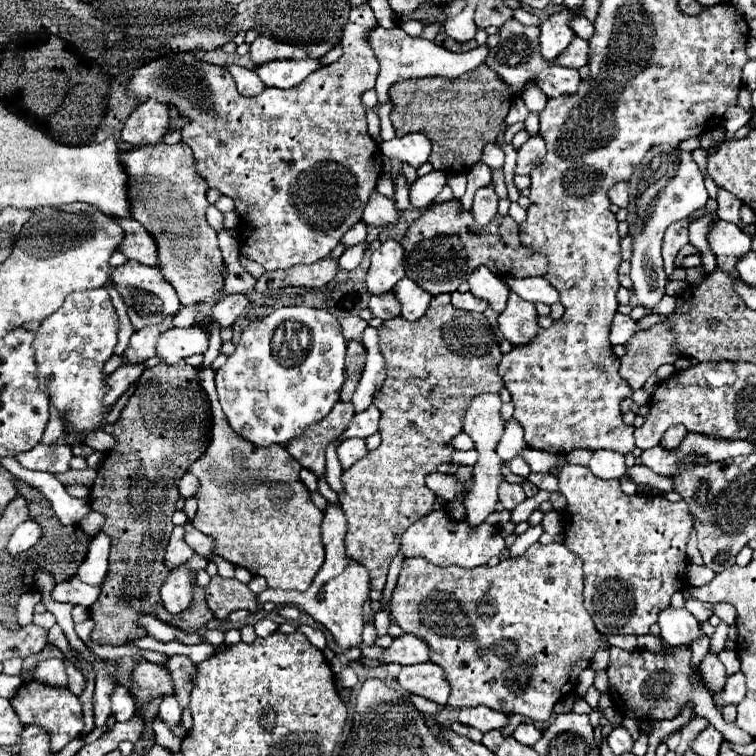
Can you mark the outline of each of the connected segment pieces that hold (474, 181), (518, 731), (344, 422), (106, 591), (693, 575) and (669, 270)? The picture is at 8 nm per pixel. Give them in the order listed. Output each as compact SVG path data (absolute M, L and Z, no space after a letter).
M478 161L470 173L468 173L468 189L466 189L466 195L464 195L464 201L462 203L462 209L470 209L472 207L472 197L476 193L476 189L488 185L492 181L492 171L490 167L484 163L484 161Z
M520 723L514 729L514 737L516 737L516 741L520 741L524 745L534 745L542 737L542 731L538 727L534 727L532 723Z
M338 401L338 405L334 405L330 415L322 423L318 421L318 425L312 425L310 429L306 429L306 437L300 437L298 441L290 441L290 445L286 445L288 453L294 459L298 459L302 467L310 469L316 477L324 477L326 475L326 447L338 437L342 437L354 413L356 411L352 403Z
M180 361L176 365L158 363L156 367L146 369L140 379L136 393L128 401L128 405L122 409L120 419L116 423L106 425L106 433L116 437L116 447L106 453L106 459L102 461L98 469L98 477L94 485L90 487L90 507L104 515L102 533L106 533L112 539L110 547L110 563L108 573L100 585L100 597L90 607L90 617L94 621L92 641L100 645L124 645L128 639L140 639L146 635L146 629L138 625L138 619L142 615L152 615L168 625L174 625L186 633L196 633L204 623L208 623L214 613L206 605L204 589L194 581L192 583L192 605L182 613L168 613L160 601L160 587L168 573L168 565L164 563L166 545L172 533L172 515L176 511L176 501L180 499L178 493L178 479L188 473L188 467L198 461L208 445L210 445L210 431L212 431L212 411L206 397L206 391L202 389L198 381L198 369L188 365L186 361Z
M688 565L688 581L692 585L704 585L714 579L714 571L710 571L706 565Z
M676 221L666 229L664 235L664 245L662 245L662 257L664 257L664 271L668 279L674 273L674 261L678 251L688 243L688 221Z

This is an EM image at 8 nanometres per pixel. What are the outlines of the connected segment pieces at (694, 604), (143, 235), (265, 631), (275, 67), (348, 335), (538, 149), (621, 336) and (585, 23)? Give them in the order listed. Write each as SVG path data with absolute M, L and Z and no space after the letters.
M686 597L686 605L684 605L694 617L698 617L698 621L706 621L712 615L712 605L710 603L702 603L694 597Z
M118 219L118 221L124 229L124 241L118 247L118 251L122 251L128 259L140 261L142 265L158 267L158 243L144 229L144 225L130 219Z
M260 619L260 621L254 625L254 629L256 629L256 635L258 635L258 637L268 637L272 631L278 629L278 623L274 623L274 621L270 621L270 619Z
M302 59L302 61L270 61L270 65L260 65L256 69L258 77L266 83L266 87L290 89L298 85L306 75L320 67L318 59Z
M346 317L346 319L340 319L340 325L342 325L342 333L344 333L346 341L350 341L350 339L362 341L362 331L366 329L368 321L364 321L360 317Z
M534 135L530 137L520 149L518 149L518 165L516 165L516 173L520 175L530 175L544 159L546 159L546 141L542 139L542 135Z
M616 313L616 315L614 315L614 321L612 321L612 329L610 329L610 343L612 343L612 345L624 345L624 343L628 343L638 331L640 331L638 321L634 321L630 315Z
M576 17L576 19L572 19L570 21L570 27L574 29L574 33L578 35L578 37L582 37L582 39L588 39L592 33L594 33L594 25L586 19L586 17Z

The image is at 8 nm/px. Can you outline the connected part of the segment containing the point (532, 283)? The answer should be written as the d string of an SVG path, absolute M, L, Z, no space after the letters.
M544 277L530 279L508 279L506 285L512 293L518 293L522 299L530 303L546 303L554 305L558 301L558 291Z

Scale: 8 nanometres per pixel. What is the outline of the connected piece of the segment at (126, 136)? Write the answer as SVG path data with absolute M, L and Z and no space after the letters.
M142 101L136 111L128 117L122 139L134 147L158 145L166 135L168 125L168 107L158 101Z

